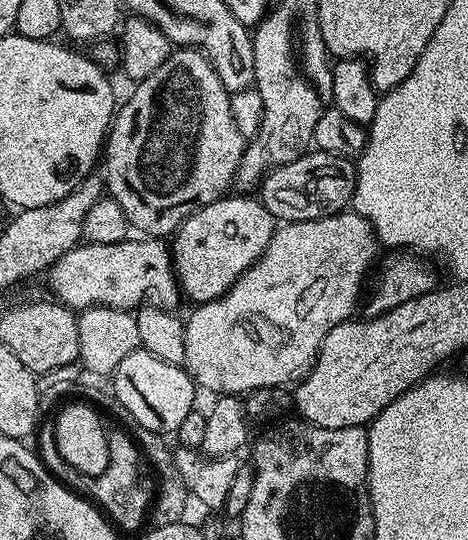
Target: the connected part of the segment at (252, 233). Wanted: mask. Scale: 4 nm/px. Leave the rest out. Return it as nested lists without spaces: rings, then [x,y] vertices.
[[[232,197],[219,198],[196,210],[177,228],[175,234],[171,235],[172,269],[176,271],[176,281],[180,283],[181,295],[187,301],[189,298],[192,304],[213,302],[216,298],[222,297],[259,260],[262,252],[266,252],[266,244],[270,244],[276,231],[277,219],[261,204],[259,197]]]

